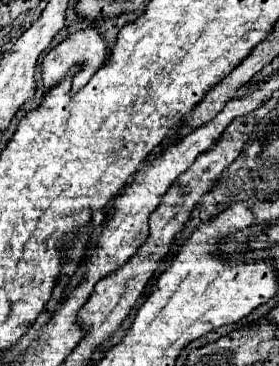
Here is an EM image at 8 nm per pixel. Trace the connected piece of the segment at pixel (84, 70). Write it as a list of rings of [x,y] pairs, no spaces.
[[[82,29],[74,35],[70,35],[66,41],[62,41],[58,47],[50,49],[48,55],[42,61],[42,83],[44,83],[44,91],[50,91],[52,87],[56,87],[68,73],[72,73],[72,93],[78,93],[94,75],[96,69],[100,69],[106,61],[106,43],[102,39],[102,35],[96,29]]]

